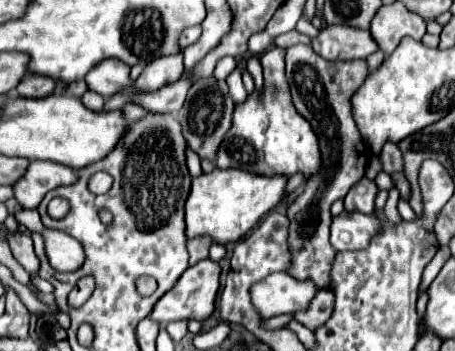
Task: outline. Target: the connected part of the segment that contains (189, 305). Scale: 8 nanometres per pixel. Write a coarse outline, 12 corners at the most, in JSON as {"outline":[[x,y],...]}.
{"outline":[[189,267],[153,307],[159,325],[205,321],[215,311],[221,267]]}

